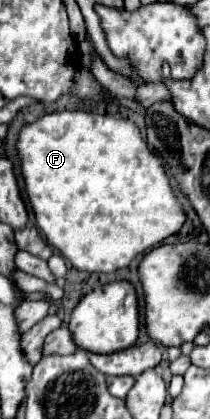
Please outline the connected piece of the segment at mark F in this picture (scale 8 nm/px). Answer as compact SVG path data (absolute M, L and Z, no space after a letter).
M80 110L50 112L22 126L16 152L38 228L46 242L68 258L76 270L110 274L124 268L138 254L176 234L186 220L160 160L148 148L138 126L124 118Z

